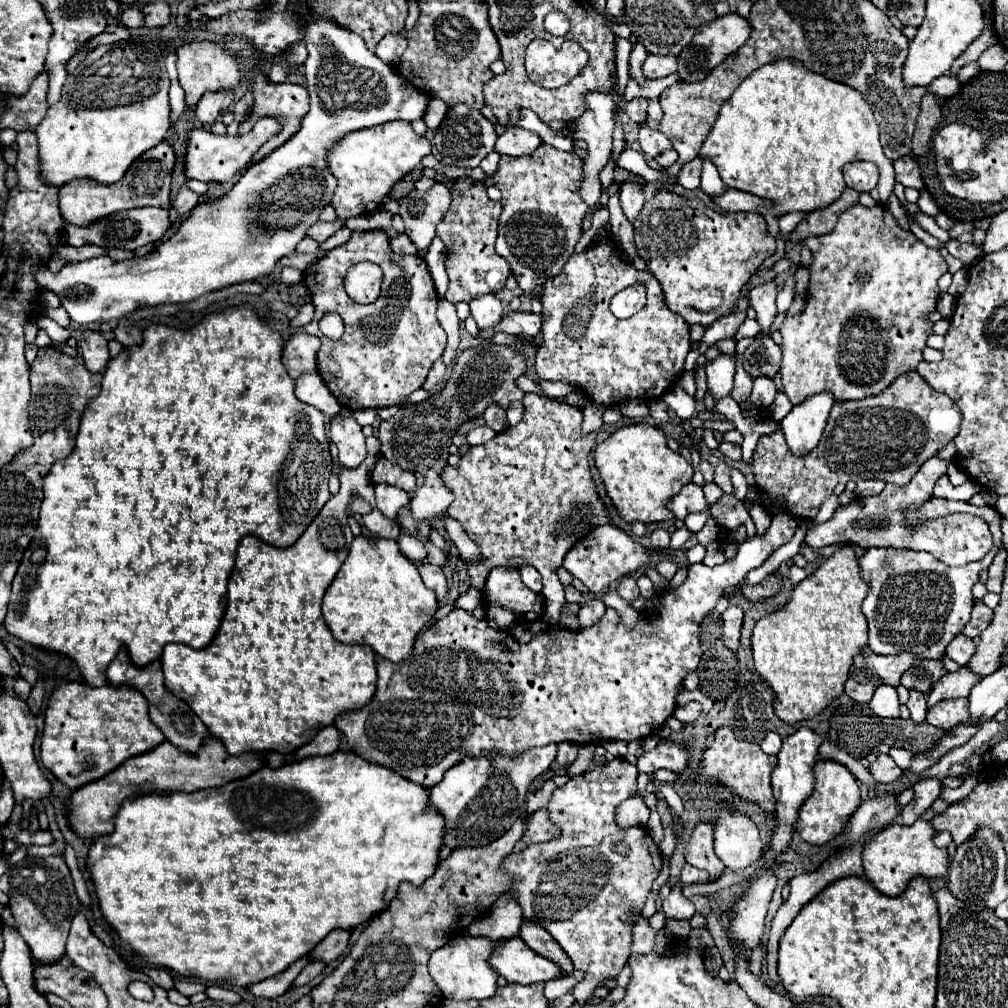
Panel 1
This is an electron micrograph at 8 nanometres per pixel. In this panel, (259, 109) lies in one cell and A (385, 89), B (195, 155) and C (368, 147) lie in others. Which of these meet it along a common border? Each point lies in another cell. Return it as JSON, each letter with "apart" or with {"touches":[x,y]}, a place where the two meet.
{"A":{"touches":[295,132]},"B":{"touches":[269,138]},"C":"apart"}

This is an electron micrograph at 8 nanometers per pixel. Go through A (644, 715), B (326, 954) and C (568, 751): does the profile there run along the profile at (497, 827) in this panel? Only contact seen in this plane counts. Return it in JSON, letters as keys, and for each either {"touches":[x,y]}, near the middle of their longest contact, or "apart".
{"A":{"touches":[490,755]},"B":"apart","C":{"touches":[557,751]}}

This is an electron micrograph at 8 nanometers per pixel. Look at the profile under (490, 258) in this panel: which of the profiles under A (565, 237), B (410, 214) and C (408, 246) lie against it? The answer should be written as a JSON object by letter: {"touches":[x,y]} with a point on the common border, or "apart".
{"A":{"touches":[496,239]},"B":{"touches":[446,213]},"C":"apart"}

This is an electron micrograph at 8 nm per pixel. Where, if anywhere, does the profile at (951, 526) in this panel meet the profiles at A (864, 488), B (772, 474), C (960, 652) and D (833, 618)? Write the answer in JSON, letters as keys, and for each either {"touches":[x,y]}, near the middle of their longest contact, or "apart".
{"A":{"touches":[873,494]},"B":{"touches":[913,474]},"C":"apart","D":{"touches":[848,543]}}

